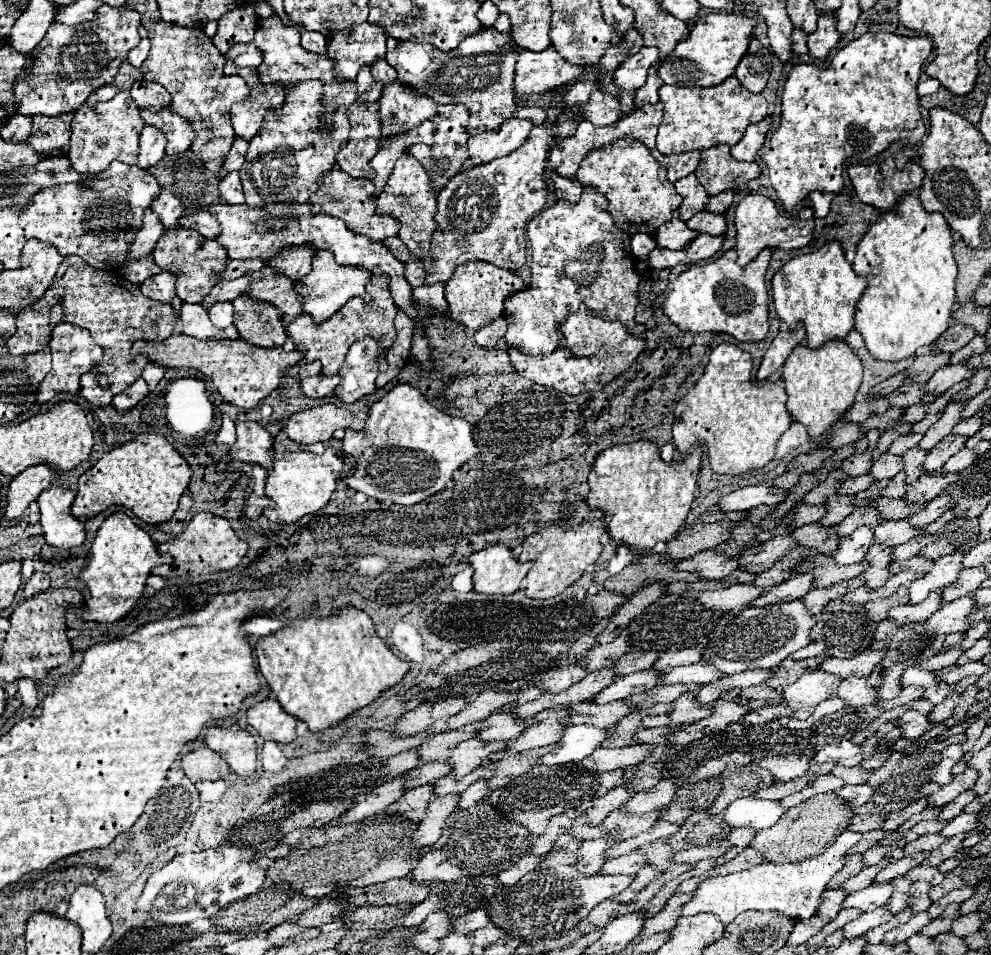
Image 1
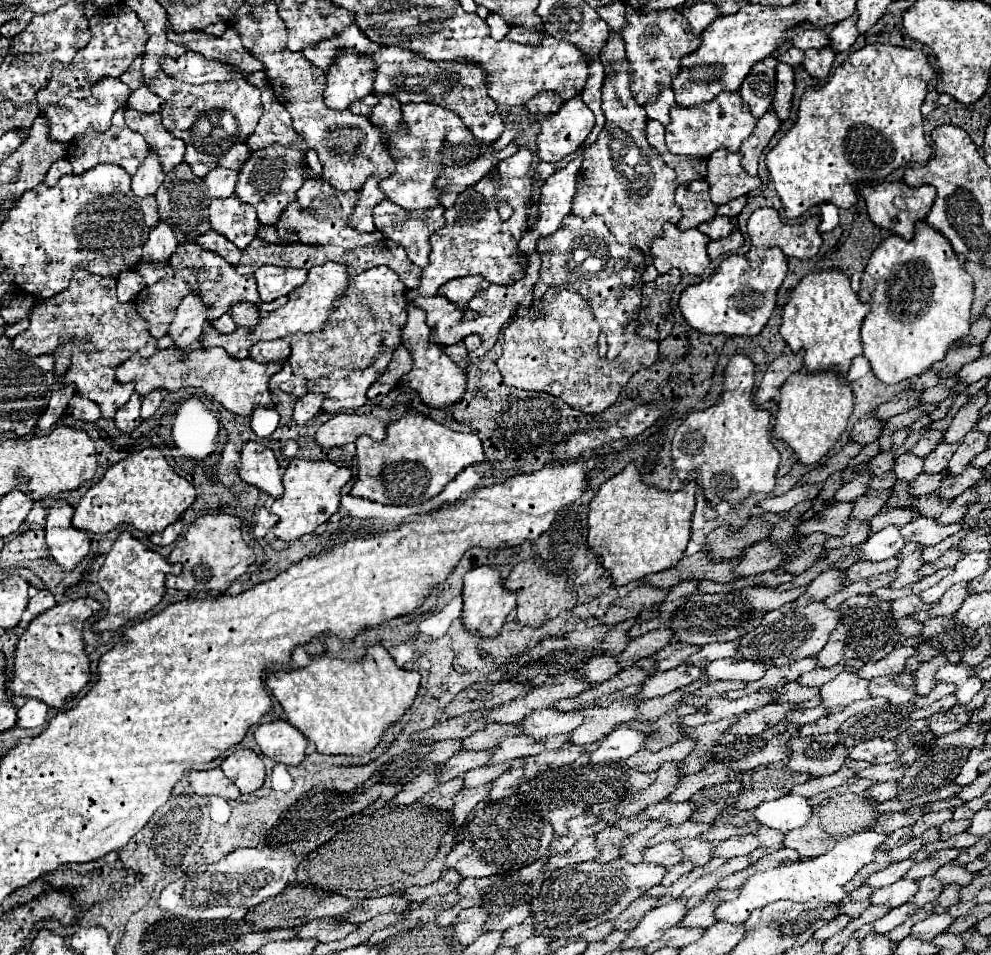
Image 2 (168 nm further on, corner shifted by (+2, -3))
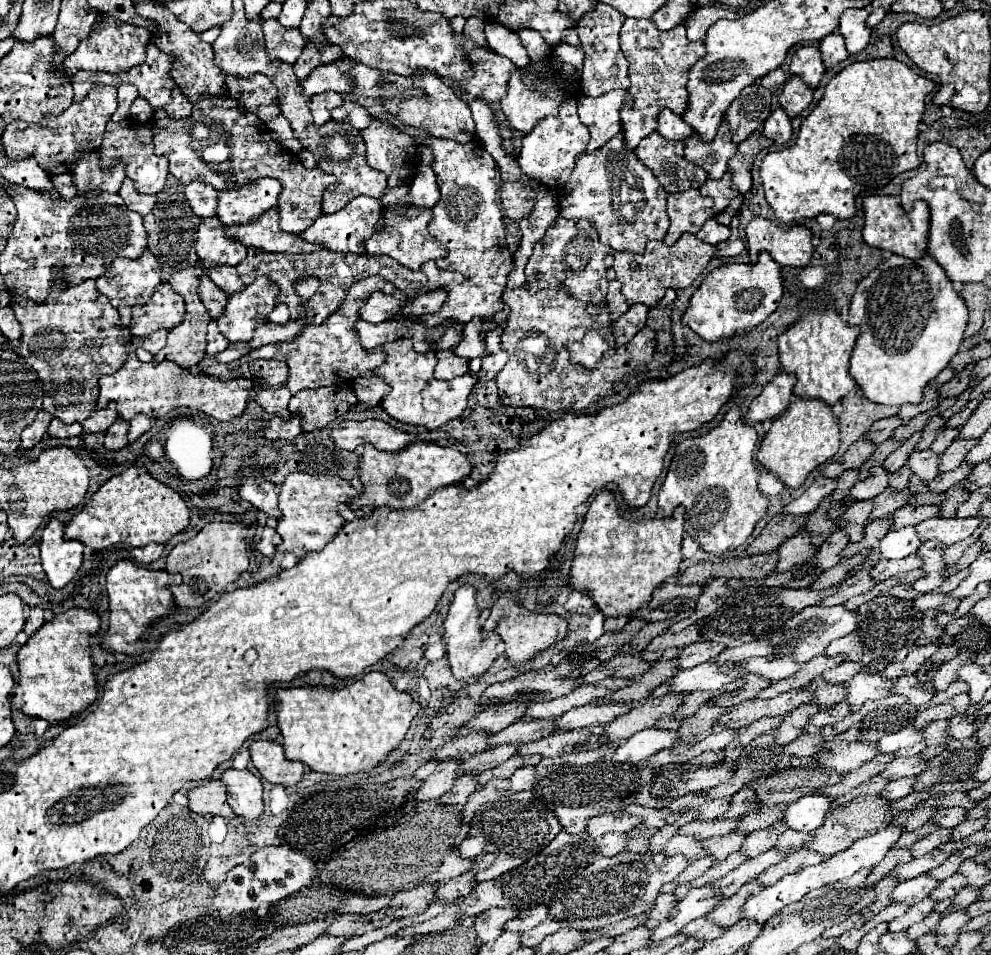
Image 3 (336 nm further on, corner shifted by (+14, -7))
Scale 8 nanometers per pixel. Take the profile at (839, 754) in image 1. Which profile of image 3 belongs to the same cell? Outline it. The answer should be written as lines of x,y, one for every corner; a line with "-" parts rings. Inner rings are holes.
908,725
898,733
882,737
878,741
878,749
882,753
892,753
894,757
910,757
926,749
926,737
922,729
914,729
912,725

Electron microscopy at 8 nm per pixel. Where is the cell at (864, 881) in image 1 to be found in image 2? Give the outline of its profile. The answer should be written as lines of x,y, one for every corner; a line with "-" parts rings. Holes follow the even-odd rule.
904,859
904,861
900,861
900,863
892,863
892,865
888,865
886,869
872,873
872,875
864,881
864,885
872,887
872,889
880,889
880,887
884,887
884,885
890,885
890,883
898,881
912,865
914,865
914,859

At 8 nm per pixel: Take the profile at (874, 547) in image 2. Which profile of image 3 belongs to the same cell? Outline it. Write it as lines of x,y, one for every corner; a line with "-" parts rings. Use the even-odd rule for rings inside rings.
904,527
904,529
890,531
878,543
878,551
884,559
904,559
908,555
914,555
918,551
918,545
922,543
924,541
918,539
918,533
914,531
914,527

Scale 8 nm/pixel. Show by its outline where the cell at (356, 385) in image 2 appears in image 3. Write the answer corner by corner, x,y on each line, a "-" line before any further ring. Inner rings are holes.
336,383
292,395
288,411
292,417
300,417
302,431
310,433
314,429
324,429
328,423
340,419
354,403
356,395
351,385

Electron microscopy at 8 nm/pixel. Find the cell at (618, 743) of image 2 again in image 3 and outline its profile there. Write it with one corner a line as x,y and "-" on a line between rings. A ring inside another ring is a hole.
652,727
632,735
622,747
618,747
614,757
620,763
640,763
662,749
674,747
678,741
680,741
680,735
676,731
664,731
664,729

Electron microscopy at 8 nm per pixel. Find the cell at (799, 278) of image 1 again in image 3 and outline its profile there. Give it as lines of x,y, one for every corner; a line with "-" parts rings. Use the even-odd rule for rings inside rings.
834,311
824,313
808,313
802,321
788,327
778,337
778,353
782,371
796,375
794,395
804,399
820,399
830,407
842,399
846,399
854,389
856,383
850,379
848,373
848,359
852,355
854,343
858,339
860,329
842,323
840,315

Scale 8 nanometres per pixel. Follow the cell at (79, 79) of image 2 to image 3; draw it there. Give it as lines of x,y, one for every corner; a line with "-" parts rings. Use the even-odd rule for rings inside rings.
98,17
98,21
92,27
92,33
82,39
82,43
76,47
76,51
64,61
66,75
72,77
76,71
106,71
106,73
118,73
126,71
130,67
136,67
142,63
146,55
146,45
150,43
150,31
146,27
136,27
130,23
122,23
114,17

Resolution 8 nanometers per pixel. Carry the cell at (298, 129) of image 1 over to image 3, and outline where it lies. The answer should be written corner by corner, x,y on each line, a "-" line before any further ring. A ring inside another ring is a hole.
258,179
250,185
236,189
236,191
222,191
218,195
218,207
216,217
224,225
234,223
248,223
250,219
258,219
262,211
268,211
276,205
278,195
282,191
282,185
278,179

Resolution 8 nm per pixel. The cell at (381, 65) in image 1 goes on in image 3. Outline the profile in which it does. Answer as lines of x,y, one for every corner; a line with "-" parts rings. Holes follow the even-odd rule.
372,119
370,127
360,135
366,143
368,165
388,175
388,187
396,187
402,179
410,179
418,145
408,133
402,133
388,121

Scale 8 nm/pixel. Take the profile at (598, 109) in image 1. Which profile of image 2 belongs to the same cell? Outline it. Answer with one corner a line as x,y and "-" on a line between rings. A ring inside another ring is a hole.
580,97
562,103
558,115
550,115
538,133
538,157
542,161
560,161
578,149
594,127
594,113

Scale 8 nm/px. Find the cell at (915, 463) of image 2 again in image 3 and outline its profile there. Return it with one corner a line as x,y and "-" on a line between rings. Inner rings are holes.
926,449
926,451
912,453
910,459
908,459
908,465
912,467
914,475
918,475
920,479
932,481
936,475
940,475
940,471
938,471
938,459
940,459
938,453

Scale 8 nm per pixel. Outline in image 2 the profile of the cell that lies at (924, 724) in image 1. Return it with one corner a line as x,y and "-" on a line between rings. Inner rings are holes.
946,711
946,713
934,713
926,721
928,721
928,731
934,733
936,737
940,737
940,735
958,731
962,725
968,723
968,719
970,719
970,713
966,713
966,711
962,711
958,715

